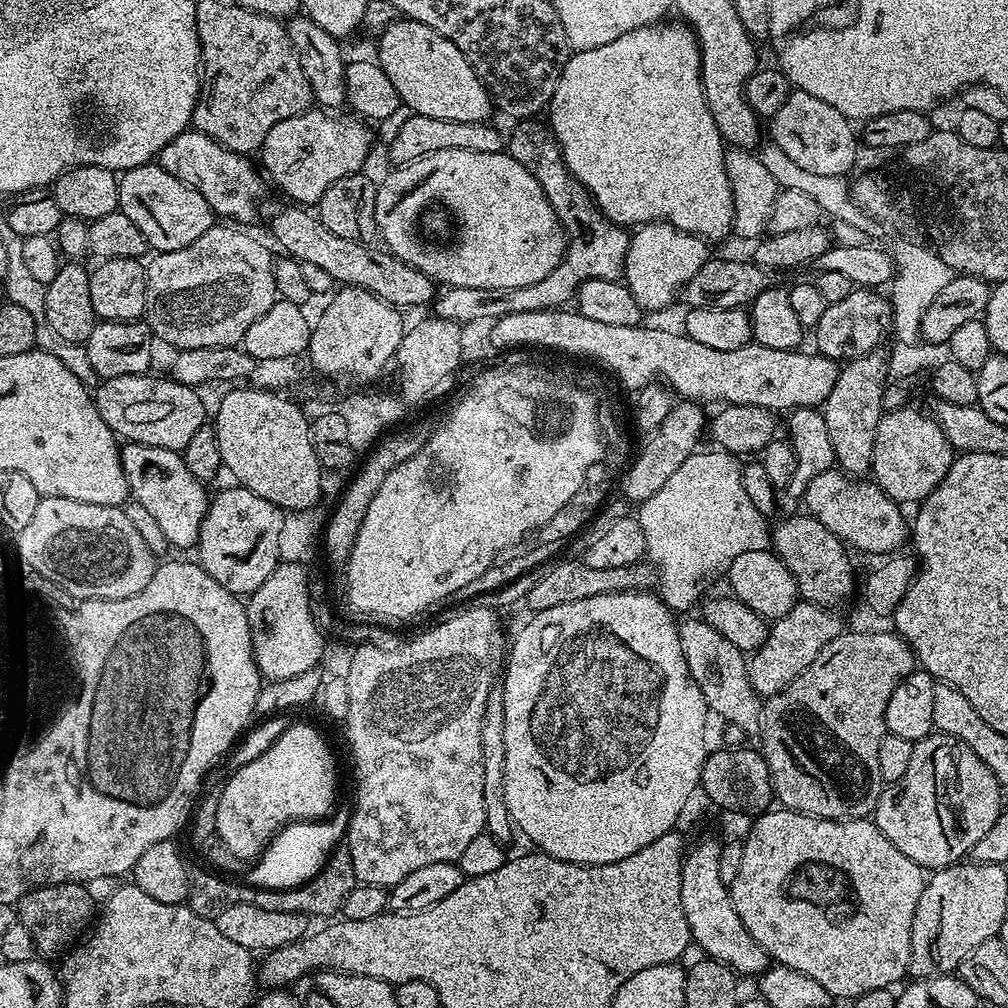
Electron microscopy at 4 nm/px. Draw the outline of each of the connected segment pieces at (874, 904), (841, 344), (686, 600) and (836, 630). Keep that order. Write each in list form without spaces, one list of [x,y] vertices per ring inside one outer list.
[[[783,806],[777,809],[777,812],[765,810],[759,813],[753,819],[756,821],[753,822],[748,837],[743,837],[742,840],[744,845],[742,866],[738,866],[738,874],[730,886],[732,905],[738,918],[742,918],[742,926],[750,930],[754,942],[758,942],[758,946],[762,946],[762,950],[766,950],[775,963],[785,964],[790,970],[798,970],[802,974],[810,974],[814,982],[826,986],[829,997],[855,998],[870,990],[896,986],[900,979],[905,979],[908,971],[910,934],[914,922],[914,910],[918,906],[918,898],[924,889],[925,869],[910,858],[906,858],[906,854],[902,854],[902,850],[898,850],[898,846],[894,846],[894,842],[890,842],[890,838],[886,838],[886,834],[882,834],[882,830],[878,830],[878,826],[871,819],[823,820],[801,812],[792,812]]]
[[[853,287],[842,302],[828,305],[826,314],[818,321],[814,329],[816,336],[815,351],[821,356],[837,362],[847,362],[854,358],[862,358],[866,354],[877,351],[881,347],[884,335],[889,335],[892,328],[892,306],[887,295],[871,288]]]
[[[723,450],[693,453],[678,466],[666,480],[662,489],[650,498],[641,501],[640,512],[636,514],[642,534],[645,535],[645,555],[657,570],[658,595],[673,613],[688,614],[692,607],[702,600],[700,587],[707,576],[723,573],[734,558],[755,550],[769,551],[772,545],[772,531],[769,519],[761,514],[746,493],[742,483],[743,463],[739,457]]]
[[[807,602],[796,603],[782,618],[774,621],[762,646],[757,652],[751,653],[747,661],[753,692],[761,698],[785,692],[790,682],[794,682],[794,678],[798,678],[798,674],[802,674],[802,670],[806,670],[806,666],[810,666],[810,662],[818,658],[820,651],[831,640],[838,638],[845,628],[846,624],[840,621],[839,614],[831,607]]]

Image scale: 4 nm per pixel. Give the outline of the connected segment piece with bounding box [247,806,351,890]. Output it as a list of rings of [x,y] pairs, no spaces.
[[[346,806],[339,808],[333,811],[329,820],[295,821],[285,825],[251,865],[253,868],[248,874],[247,883],[255,889],[285,890],[309,882],[319,873],[334,847],[347,833],[351,809]]]

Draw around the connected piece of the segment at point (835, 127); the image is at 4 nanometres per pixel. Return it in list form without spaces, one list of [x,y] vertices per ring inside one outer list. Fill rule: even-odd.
[[[794,90],[786,98],[786,103],[778,109],[778,114],[770,118],[772,124],[771,143],[778,146],[778,150],[783,150],[797,166],[803,166],[805,170],[810,170],[810,174],[834,174],[835,176],[847,177],[848,171],[856,164],[856,140],[858,144],[858,132],[854,129],[853,121],[847,120],[834,106],[829,106],[826,102],[821,102],[819,98],[814,98],[814,94]]]

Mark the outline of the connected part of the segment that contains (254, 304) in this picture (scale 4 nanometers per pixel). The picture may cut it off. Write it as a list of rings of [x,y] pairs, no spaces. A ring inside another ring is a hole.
[[[220,222],[210,230],[206,230],[206,234],[202,234],[202,238],[198,238],[198,242],[190,242],[190,246],[186,246],[182,250],[156,252],[153,257],[153,260],[147,261],[146,264],[148,273],[148,289],[146,290],[146,306],[144,307],[146,323],[152,329],[153,337],[157,341],[165,340],[166,343],[173,344],[173,349],[230,348],[239,345],[244,339],[246,330],[250,330],[250,326],[254,326],[254,322],[258,322],[258,318],[262,318],[262,314],[266,314],[266,310],[270,310],[270,306],[274,306],[278,299],[274,282],[274,270],[276,269],[274,256],[268,253],[268,248],[262,241],[255,240],[243,227],[229,226],[227,223]]]

